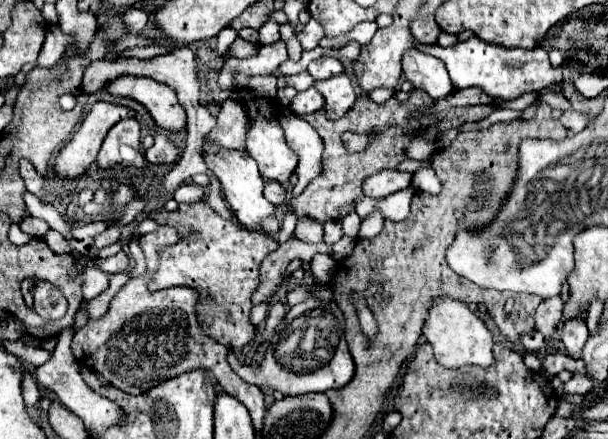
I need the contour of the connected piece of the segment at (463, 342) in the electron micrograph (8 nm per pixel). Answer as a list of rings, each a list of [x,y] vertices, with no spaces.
[[[441,299],[433,311],[429,311],[429,319],[423,327],[423,335],[435,349],[435,359],[445,367],[465,367],[465,365],[477,365],[477,367],[491,367],[495,363],[493,347],[495,339],[485,321],[469,311],[467,305],[461,305],[459,301]]]

